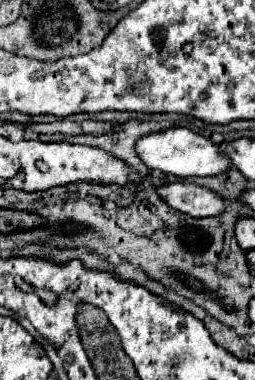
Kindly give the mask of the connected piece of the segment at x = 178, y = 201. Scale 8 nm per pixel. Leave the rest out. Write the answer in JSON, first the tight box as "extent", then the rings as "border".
{"extent":[158,184,224,218],"border":[[[170,184],[158,188],[160,196],[176,210],[194,216],[194,218],[204,218],[204,216],[216,216],[222,212],[224,204],[220,196],[210,192],[208,188],[196,186],[196,184]]]}

